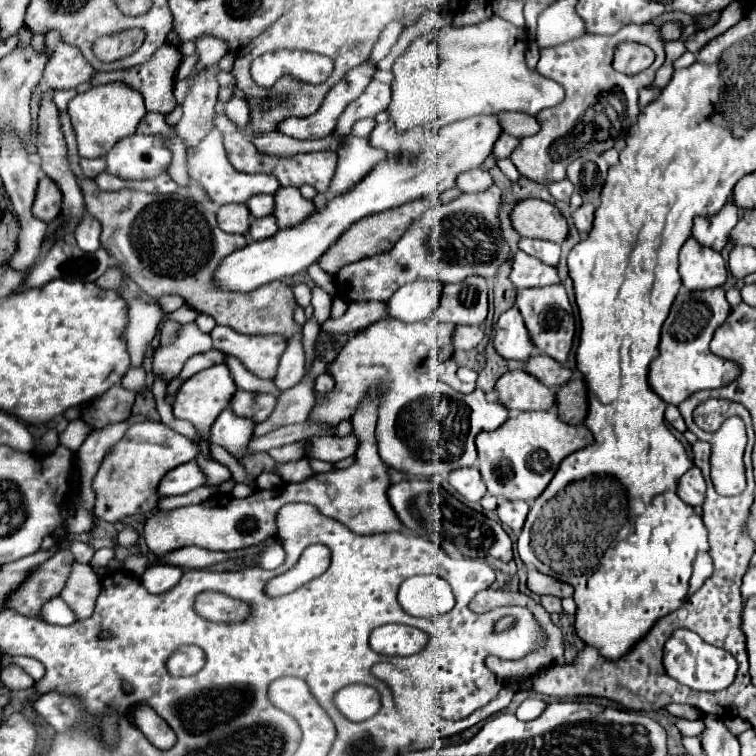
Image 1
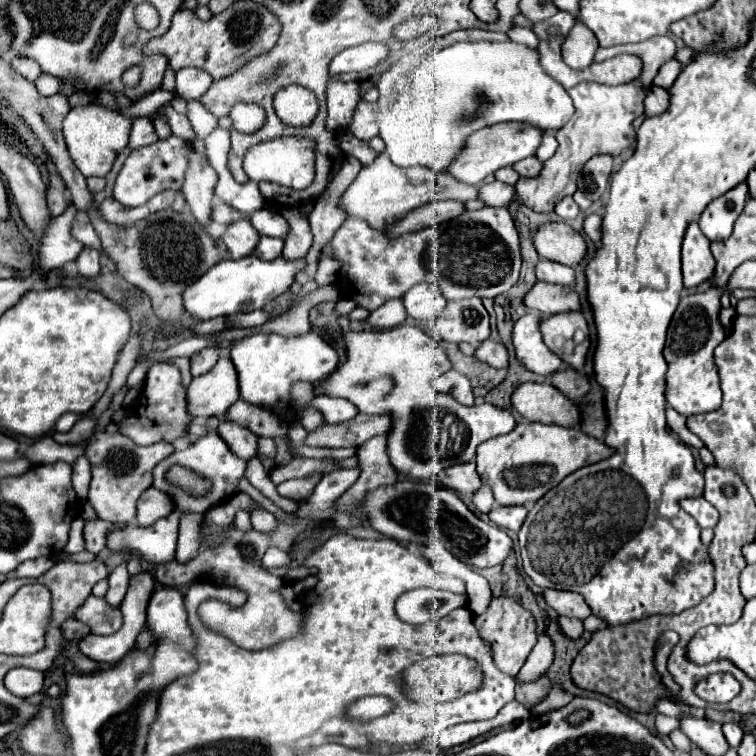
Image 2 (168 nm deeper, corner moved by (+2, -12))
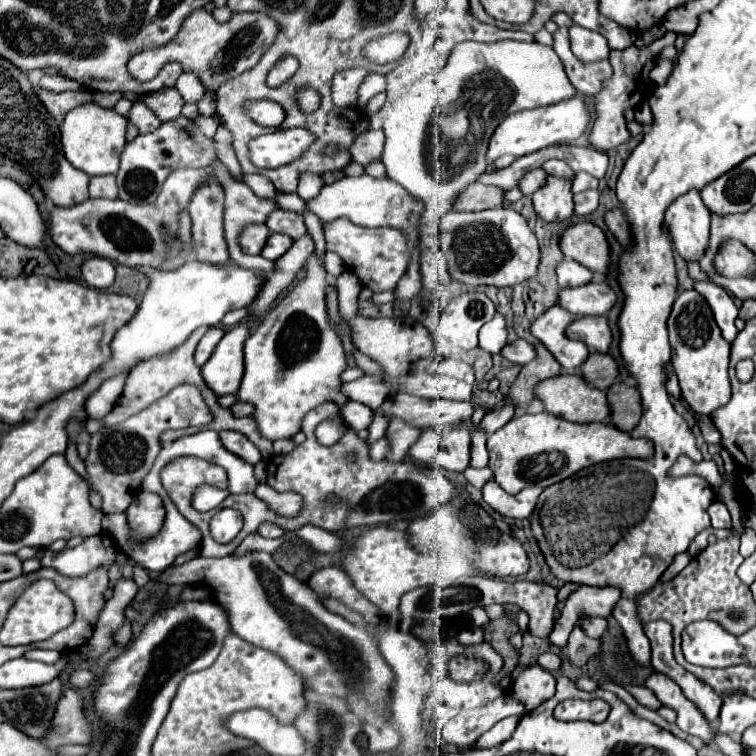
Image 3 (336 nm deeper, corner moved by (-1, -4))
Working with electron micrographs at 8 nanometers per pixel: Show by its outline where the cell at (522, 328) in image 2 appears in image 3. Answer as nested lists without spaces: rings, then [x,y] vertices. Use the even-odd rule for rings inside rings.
[[[551,306],[529,328],[531,334],[553,354],[563,370],[577,370],[589,354],[589,348],[583,342],[573,342],[565,336],[565,326],[571,320],[573,316],[563,308]]]

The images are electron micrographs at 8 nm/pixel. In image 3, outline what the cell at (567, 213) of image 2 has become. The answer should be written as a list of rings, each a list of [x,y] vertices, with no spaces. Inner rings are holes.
[[[597,190],[579,192],[579,194],[573,196],[573,202],[575,202],[575,214],[577,216],[587,216],[587,214],[591,214],[597,208],[599,192]]]

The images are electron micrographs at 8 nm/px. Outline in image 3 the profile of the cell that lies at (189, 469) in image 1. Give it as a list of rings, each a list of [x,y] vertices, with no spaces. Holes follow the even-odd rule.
[[[141,490],[139,496],[135,496],[131,508],[127,508],[127,518],[133,534],[137,534],[141,540],[151,538],[155,532],[159,532],[165,518],[161,496]]]

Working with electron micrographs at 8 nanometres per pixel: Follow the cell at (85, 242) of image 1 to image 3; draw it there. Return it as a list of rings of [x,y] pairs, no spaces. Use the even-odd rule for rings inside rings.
[[[89,256],[83,262],[81,272],[85,282],[95,288],[107,288],[115,280],[115,264],[109,258],[101,258],[101,256]]]

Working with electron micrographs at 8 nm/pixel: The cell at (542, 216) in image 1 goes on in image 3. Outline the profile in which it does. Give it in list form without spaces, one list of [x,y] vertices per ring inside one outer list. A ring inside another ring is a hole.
[[[577,222],[569,226],[561,234],[559,248],[567,258],[573,258],[591,272],[605,274],[609,268],[609,244],[601,228],[591,222]]]

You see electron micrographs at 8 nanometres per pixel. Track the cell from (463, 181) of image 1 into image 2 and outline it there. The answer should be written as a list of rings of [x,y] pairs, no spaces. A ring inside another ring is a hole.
[[[490,182],[480,186],[480,200],[484,200],[488,206],[508,206],[516,196],[516,188],[512,184],[504,182]]]

